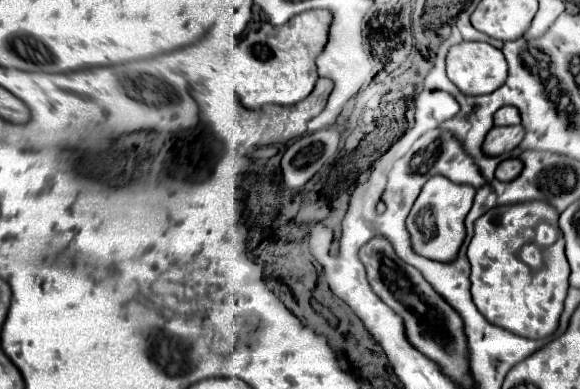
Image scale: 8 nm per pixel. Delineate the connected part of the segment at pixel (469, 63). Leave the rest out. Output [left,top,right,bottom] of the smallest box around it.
[447,42,507,94]

